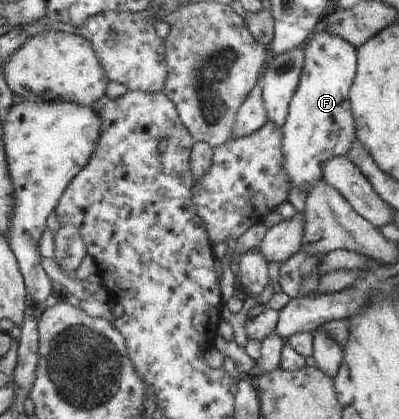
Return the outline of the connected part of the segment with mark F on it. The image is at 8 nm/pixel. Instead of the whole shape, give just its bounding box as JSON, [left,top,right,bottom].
[283,28,358,194]

